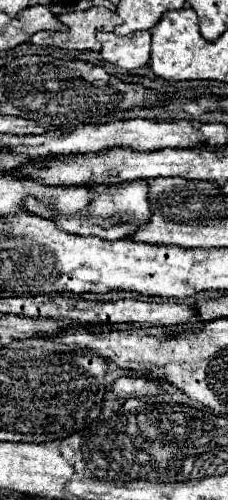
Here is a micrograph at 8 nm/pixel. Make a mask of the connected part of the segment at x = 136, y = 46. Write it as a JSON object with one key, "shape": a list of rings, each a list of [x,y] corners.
{"shape":[[[100,31],[96,37],[102,43],[102,57],[124,71],[132,71],[150,61],[150,31],[136,31],[130,37]]]}

